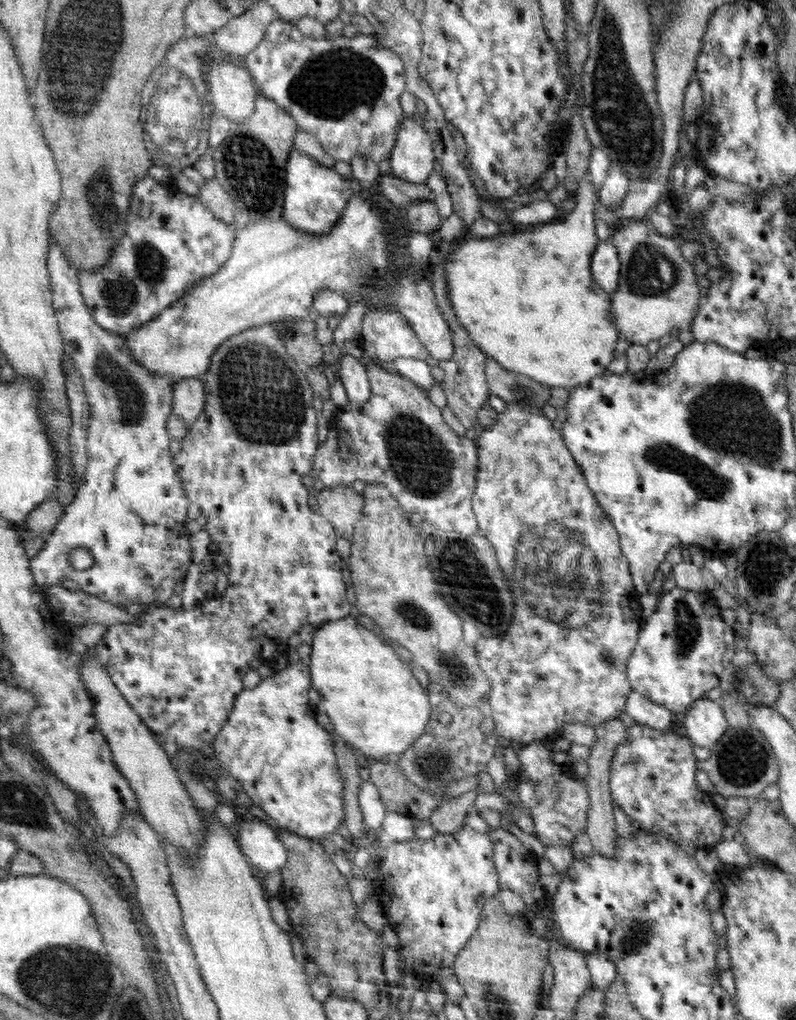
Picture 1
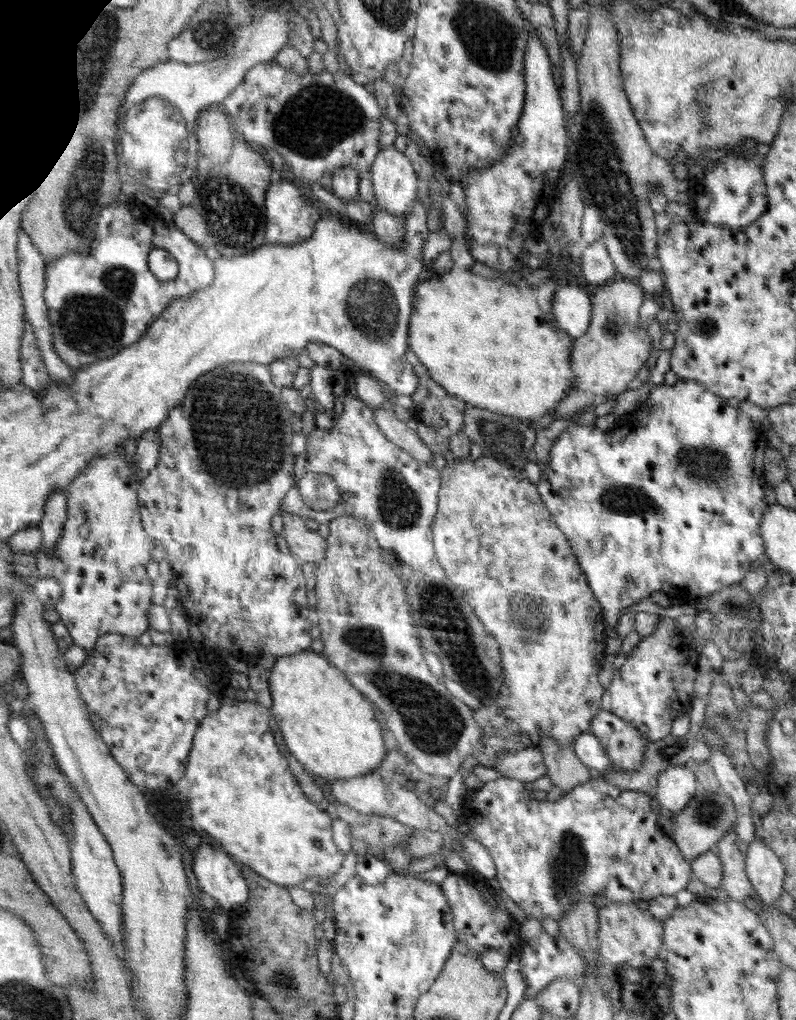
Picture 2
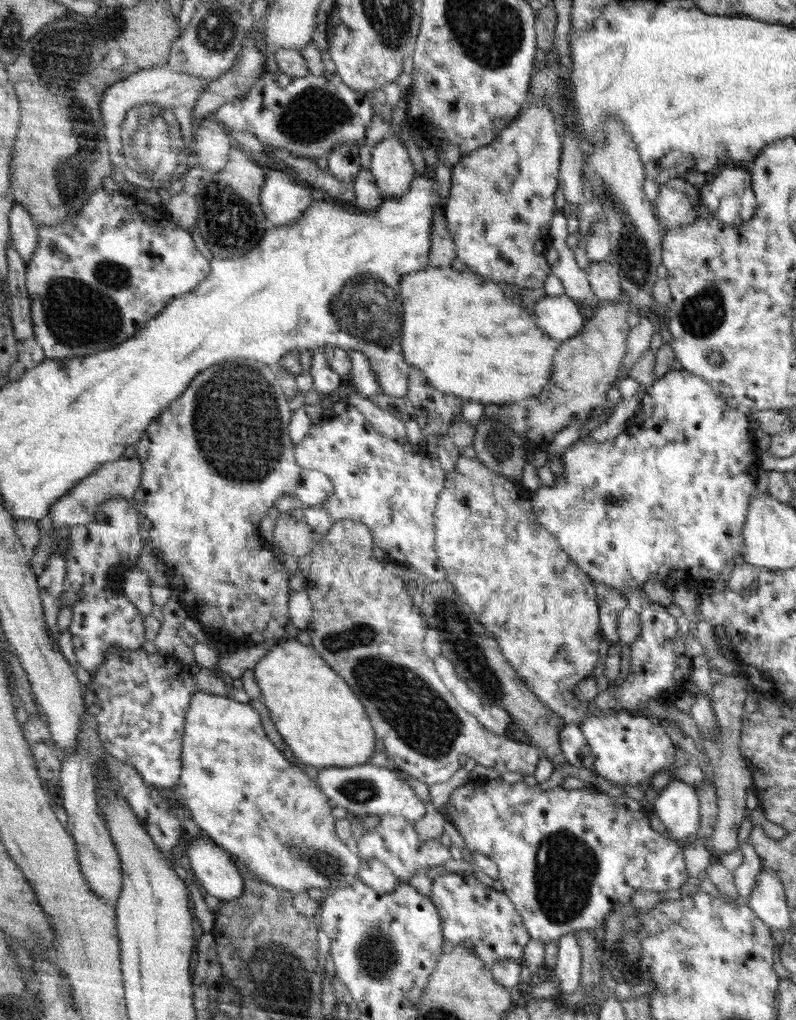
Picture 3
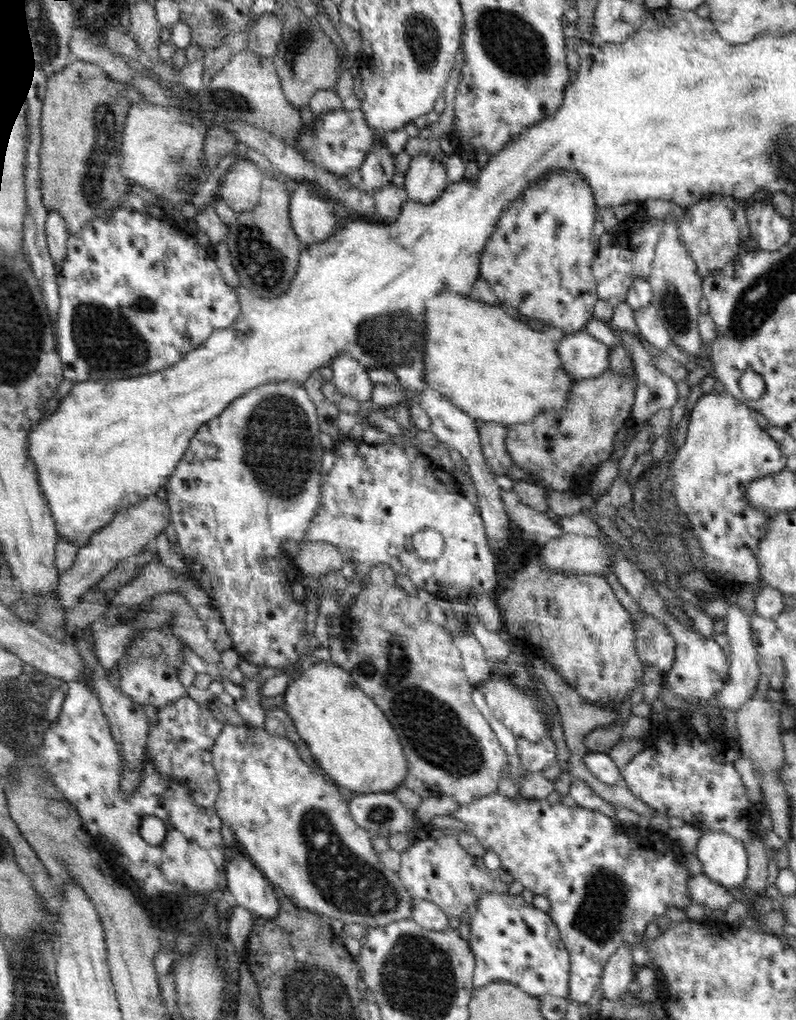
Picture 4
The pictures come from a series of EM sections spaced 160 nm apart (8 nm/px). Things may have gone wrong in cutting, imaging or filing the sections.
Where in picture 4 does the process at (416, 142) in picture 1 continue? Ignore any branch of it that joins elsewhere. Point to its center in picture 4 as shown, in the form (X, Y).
(425, 182)

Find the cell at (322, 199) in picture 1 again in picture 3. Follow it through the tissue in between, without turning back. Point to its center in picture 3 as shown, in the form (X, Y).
(285, 202)

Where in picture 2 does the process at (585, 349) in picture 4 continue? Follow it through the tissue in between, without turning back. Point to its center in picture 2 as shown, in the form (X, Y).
(573, 306)

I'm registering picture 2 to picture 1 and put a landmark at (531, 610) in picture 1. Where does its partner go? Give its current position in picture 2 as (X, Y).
(502, 653)

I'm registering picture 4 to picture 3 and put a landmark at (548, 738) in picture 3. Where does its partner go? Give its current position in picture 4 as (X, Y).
(589, 766)

